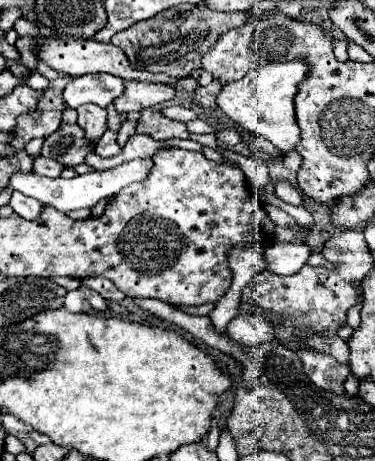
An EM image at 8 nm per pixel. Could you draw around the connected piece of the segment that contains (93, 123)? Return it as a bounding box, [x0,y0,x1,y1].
[78,104,106,142]

